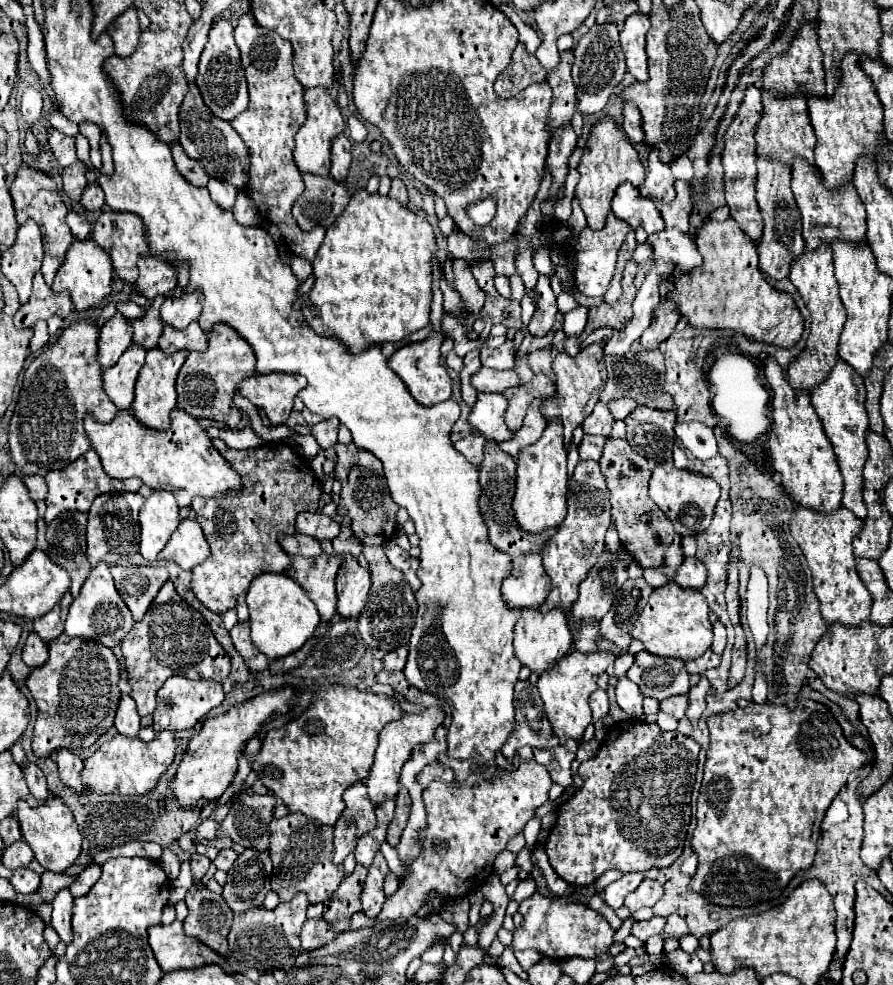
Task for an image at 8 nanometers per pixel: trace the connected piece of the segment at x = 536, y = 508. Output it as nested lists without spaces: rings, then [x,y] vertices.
[[[550,419],[542,437],[520,451],[516,459],[516,493],[514,493],[514,515],[522,529],[542,531],[548,527],[558,527],[566,517],[566,491],[568,491],[568,473],[566,473],[566,447],[562,437],[562,425],[556,419]]]

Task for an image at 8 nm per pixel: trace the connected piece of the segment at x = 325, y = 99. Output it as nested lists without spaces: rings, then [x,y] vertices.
[[[308,89],[306,91],[306,105],[308,105],[308,119],[306,123],[298,129],[294,141],[294,161],[302,173],[314,173],[314,175],[328,175],[330,173],[330,143],[332,139],[344,131],[344,119],[330,97],[326,89]]]

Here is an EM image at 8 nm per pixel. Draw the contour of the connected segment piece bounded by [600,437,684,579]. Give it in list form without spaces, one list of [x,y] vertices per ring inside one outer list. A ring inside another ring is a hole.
[[[608,439],[600,457],[600,467],[606,477],[608,489],[612,493],[610,505],[612,505],[612,523],[620,535],[620,541],[624,547],[628,547],[628,553],[632,553],[632,559],[640,563],[642,569],[654,569],[664,573],[666,577],[674,577],[676,569],[682,565],[682,537],[674,531],[666,531],[672,523],[656,503],[648,497],[648,481],[650,481],[650,467],[644,457],[640,457],[626,439]]]

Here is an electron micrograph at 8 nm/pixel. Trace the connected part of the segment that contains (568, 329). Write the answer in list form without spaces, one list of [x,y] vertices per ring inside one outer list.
[[[576,307],[570,313],[564,315],[564,333],[568,337],[580,337],[580,333],[586,327],[586,317],[588,317],[588,309],[586,307]]]

